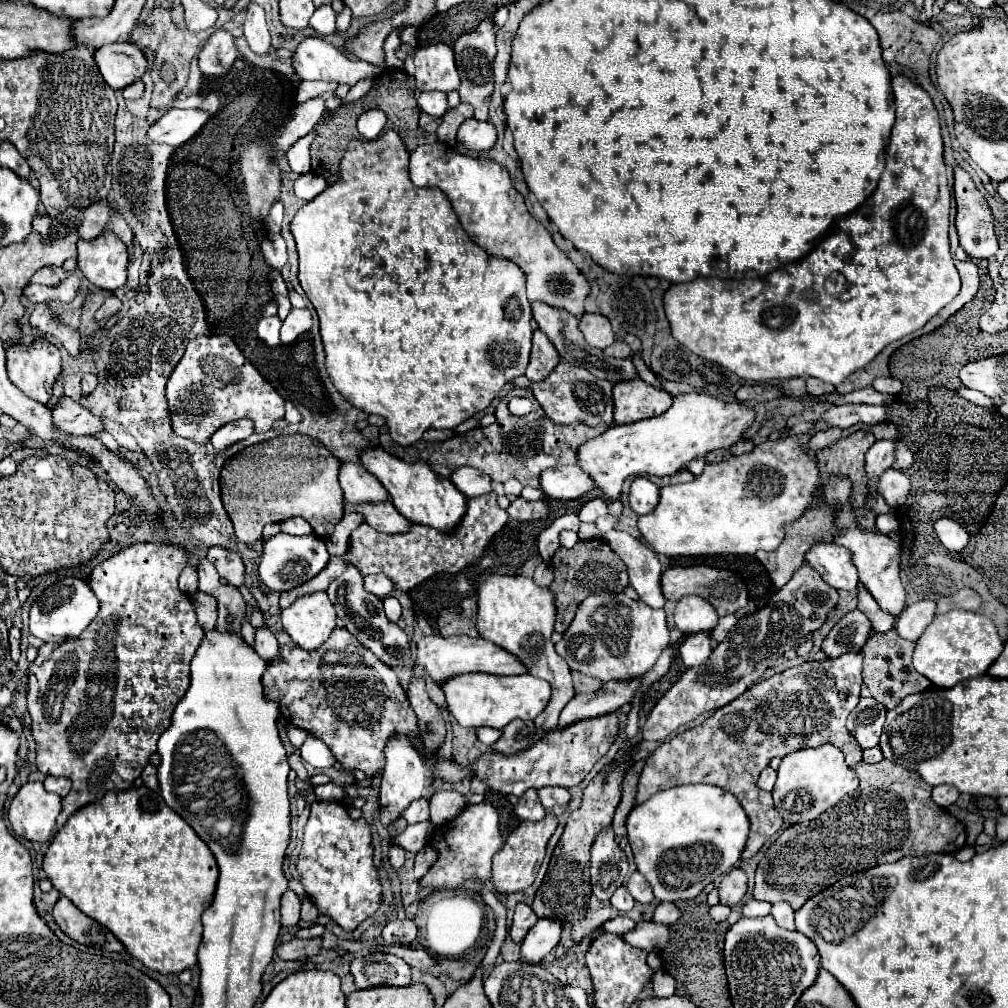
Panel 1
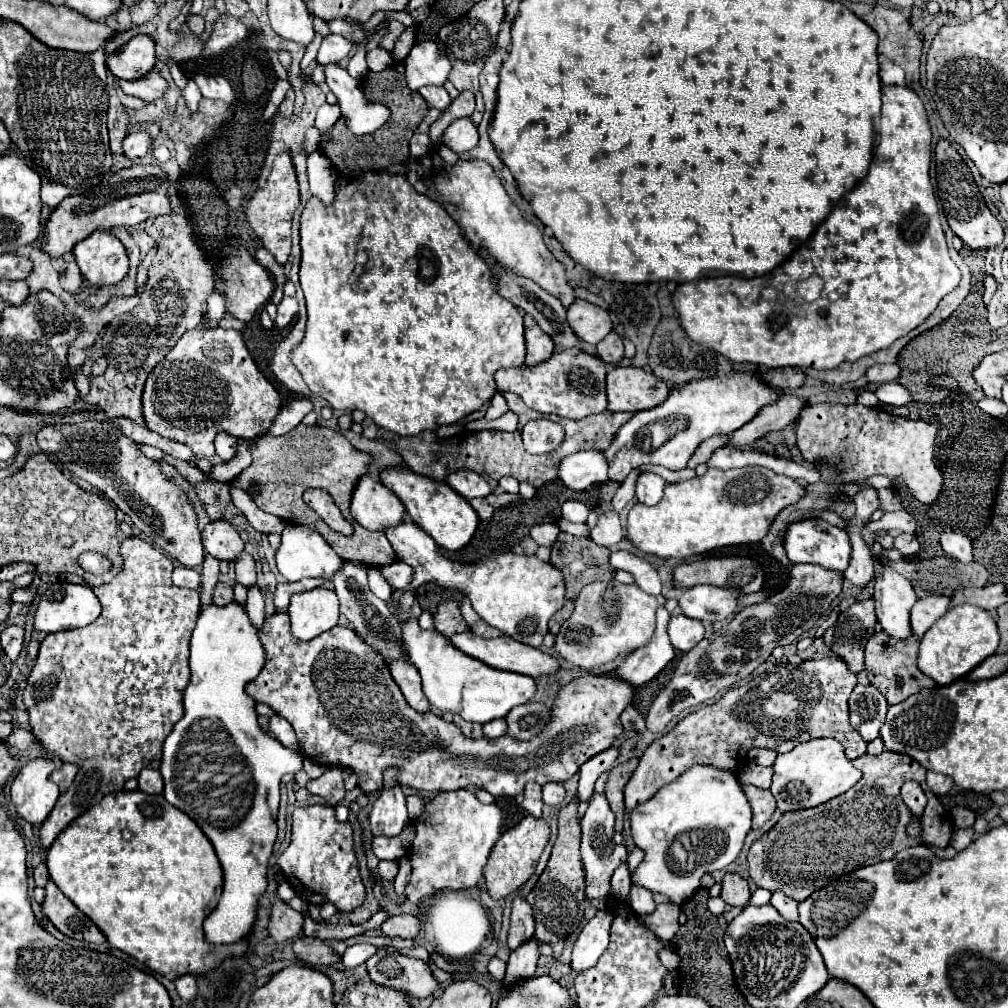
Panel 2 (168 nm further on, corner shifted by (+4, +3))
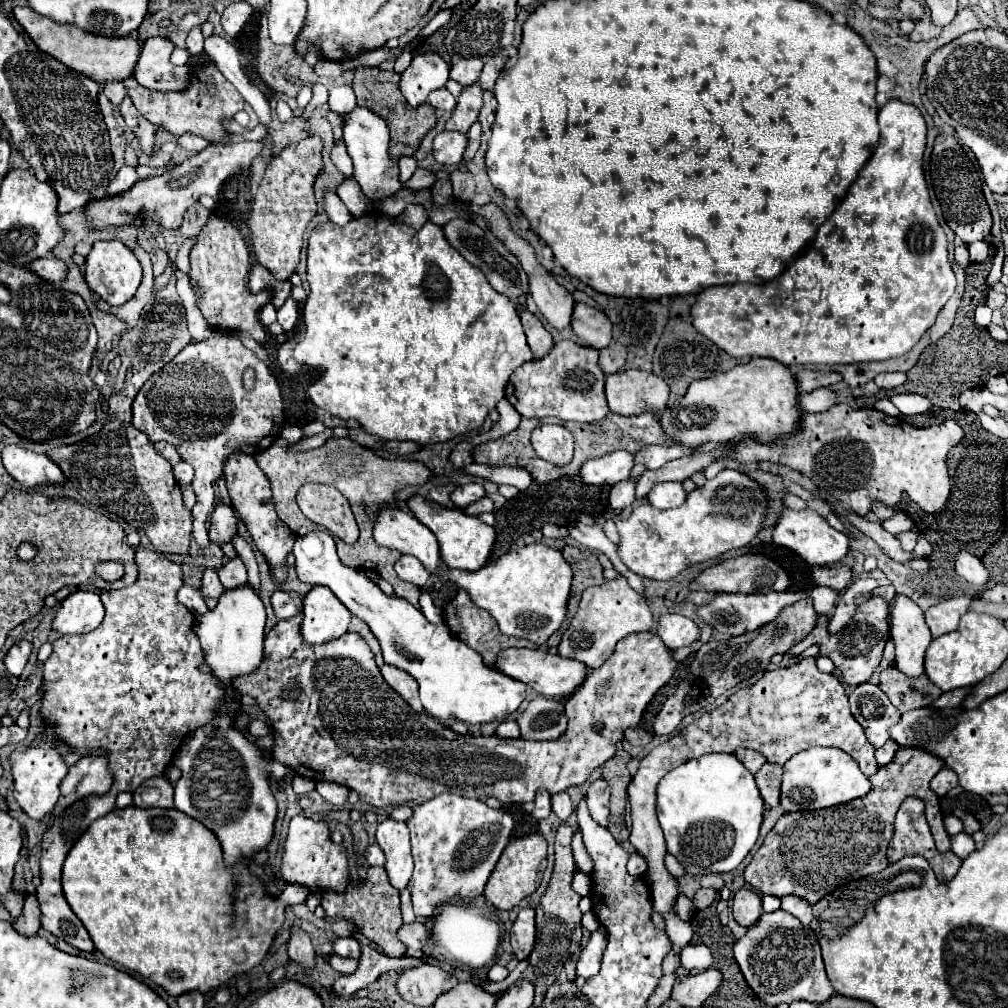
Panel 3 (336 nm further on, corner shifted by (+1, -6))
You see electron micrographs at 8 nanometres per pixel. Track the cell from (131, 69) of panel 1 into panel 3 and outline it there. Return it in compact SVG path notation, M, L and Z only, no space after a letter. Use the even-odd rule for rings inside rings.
M150 37L144 41L138 63L134 67L134 79L148 89L156 91L184 91L190 83L188 65L176 67L170 63L174 45L164 37Z

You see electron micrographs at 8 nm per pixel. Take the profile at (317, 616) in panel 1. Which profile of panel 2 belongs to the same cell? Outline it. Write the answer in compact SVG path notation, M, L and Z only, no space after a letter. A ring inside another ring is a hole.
M313 588L309 592L293 594L289 604L291 632L299 640L313 640L315 636L337 626L339 602L331 588Z

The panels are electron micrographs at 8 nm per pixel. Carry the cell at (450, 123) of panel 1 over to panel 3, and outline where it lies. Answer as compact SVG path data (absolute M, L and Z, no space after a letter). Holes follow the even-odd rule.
M480 85L464 87L462 95L458 97L458 105L452 111L452 117L446 123L446 131L458 131L468 133L472 123L478 119L478 113L482 109L482 89Z

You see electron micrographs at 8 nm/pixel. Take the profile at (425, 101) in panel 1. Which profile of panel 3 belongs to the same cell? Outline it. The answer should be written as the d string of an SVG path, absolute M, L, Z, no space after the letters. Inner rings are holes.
M448 89L432 91L428 97L428 103L440 111L454 111L454 107L456 107L456 99L452 97L452 93Z

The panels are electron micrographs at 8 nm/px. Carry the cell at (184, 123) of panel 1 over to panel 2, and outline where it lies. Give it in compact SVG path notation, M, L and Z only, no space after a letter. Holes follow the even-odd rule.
M133 132L123 142L123 154L131 160L137 160L137 158L145 156L149 146L151 146L151 138L147 132Z

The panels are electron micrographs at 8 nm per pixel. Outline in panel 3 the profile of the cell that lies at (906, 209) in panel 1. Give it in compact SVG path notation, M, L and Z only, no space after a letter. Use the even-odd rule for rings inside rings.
M890 99L880 111L878 111L878 125L880 125L880 143L874 151L874 155L870 157L870 161L866 163L864 171L860 171L860 177L856 179L856 183L852 183L852 187L848 189L846 199L840 203L840 207L836 207L836 211L828 217L828 221L824 223L824 227L820 227L820 231L814 237L812 247L800 255L798 259L794 259L794 263L774 281L768 283L760 283L760 285L748 285L748 283L734 283L734 285L720 285L720 287L708 287L702 293L696 295L696 303L690 309L692 315L692 325L698 333L702 333L704 337L708 337L716 347L720 347L722 351L726 351L728 355L740 359L740 357L768 357L768 359L776 359L778 363L786 365L786 367L794 367L794 365L852 365L852 363L866 363L866 361L884 361L884 359L892 359L892 357L900 357L904 353L908 353L918 341L920 337L926 333L928 327L934 325L938 311L944 307L944 303L954 295L956 291L956 275L948 263L948 251L946 251L946 235L936 219L934 207L930 203L930 195L928 195L928 185L924 179L924 151L926 151L926 135L928 135L928 125L920 113L918 107L910 105L910 103L902 103L898 99ZM814 283L822 285L822 301L812 303L808 299L802 301L794 301L792 299L792 291L794 289L802 289L802 287L812 287Z

